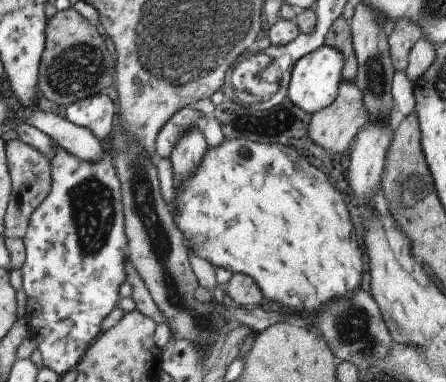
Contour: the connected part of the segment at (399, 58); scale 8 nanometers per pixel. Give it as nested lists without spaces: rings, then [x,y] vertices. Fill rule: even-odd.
[[[401,18],[395,22],[387,38],[393,71],[404,72],[409,51],[422,38],[422,34],[421,28],[411,24],[409,18]]]

